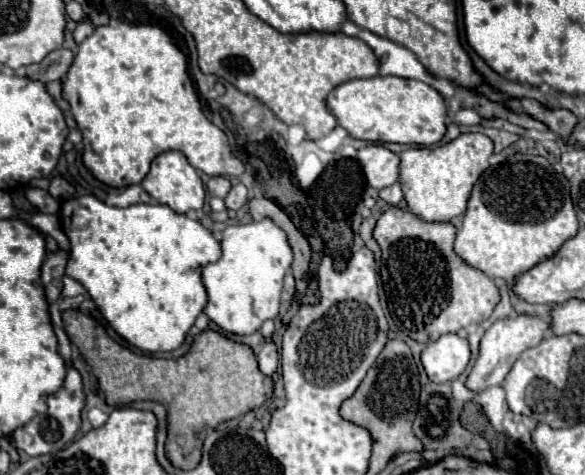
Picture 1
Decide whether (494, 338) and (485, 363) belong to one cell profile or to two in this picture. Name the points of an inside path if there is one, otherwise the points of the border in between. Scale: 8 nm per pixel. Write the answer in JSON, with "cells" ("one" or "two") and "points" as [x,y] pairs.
{"cells":"one","points":[[490,351]]}

